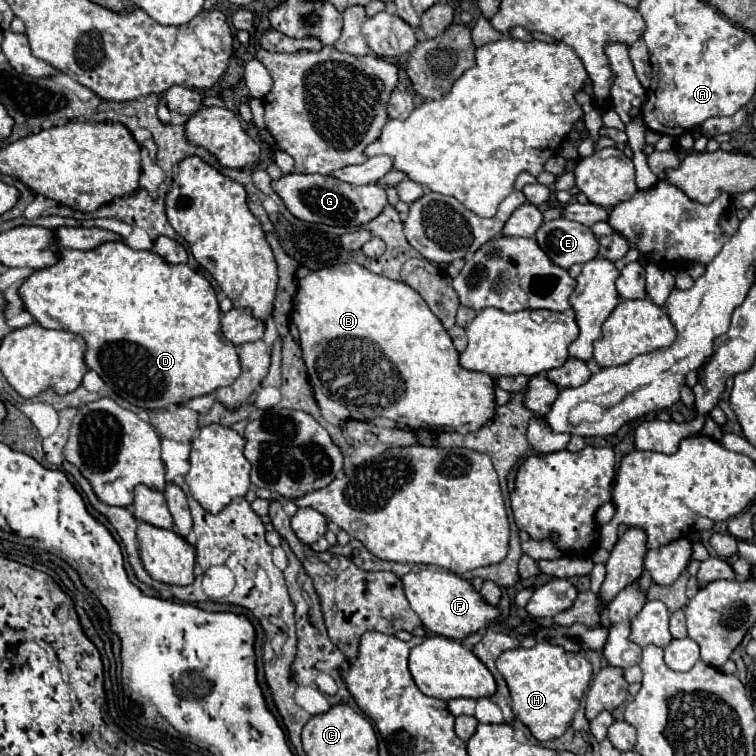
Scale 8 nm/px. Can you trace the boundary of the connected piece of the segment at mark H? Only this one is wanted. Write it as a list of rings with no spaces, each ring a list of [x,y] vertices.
[[[539,640],[533,648],[503,652],[497,660],[497,670],[511,690],[513,714],[539,742],[555,740],[567,730],[591,680],[591,664],[581,652],[565,652],[561,646],[545,640]]]

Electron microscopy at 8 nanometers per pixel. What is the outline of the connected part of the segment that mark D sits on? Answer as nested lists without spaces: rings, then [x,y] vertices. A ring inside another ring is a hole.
[[[105,242],[95,250],[69,250],[63,248],[61,250],[61,260],[49,268],[37,270],[29,276],[29,280],[23,282],[23,286],[19,288],[19,294],[23,298],[25,310],[31,312],[31,316],[43,326],[43,328],[55,328],[55,330],[69,330],[73,334],[83,336],[85,344],[87,344],[87,352],[85,352],[85,362],[91,370],[95,370],[103,382],[123,400],[127,400],[133,406],[139,408],[149,408],[149,410],[165,410],[173,404],[183,404],[191,398],[203,396],[203,394],[211,394],[221,386],[229,386],[233,384],[239,374],[239,354],[237,354],[237,346],[231,344],[223,334],[221,334],[221,310],[219,310],[219,302],[215,296],[215,290],[211,288],[209,280],[205,276],[201,276],[199,272],[191,270],[187,264],[167,264],[161,256],[153,254],[153,252],[141,252],[141,250],[133,250],[129,248],[125,242]]]

